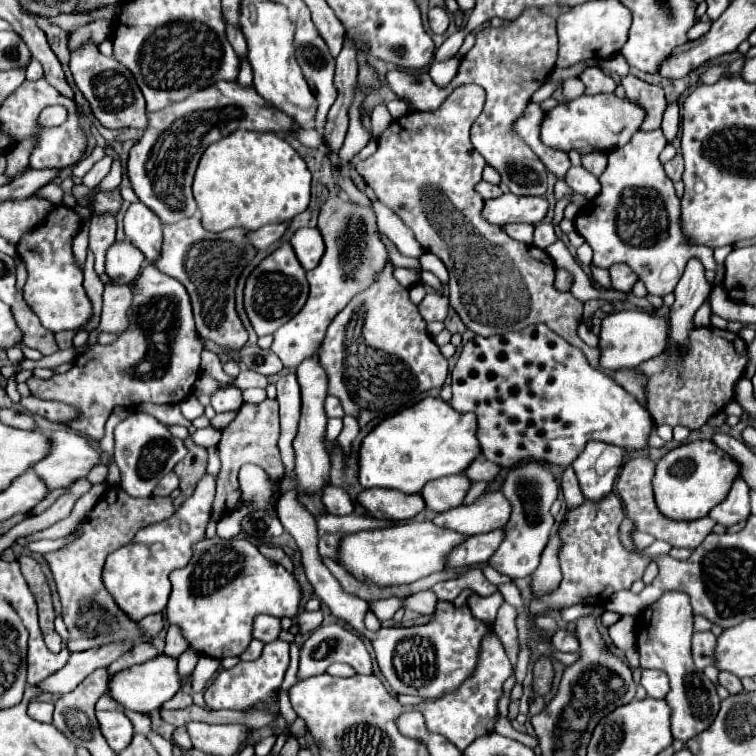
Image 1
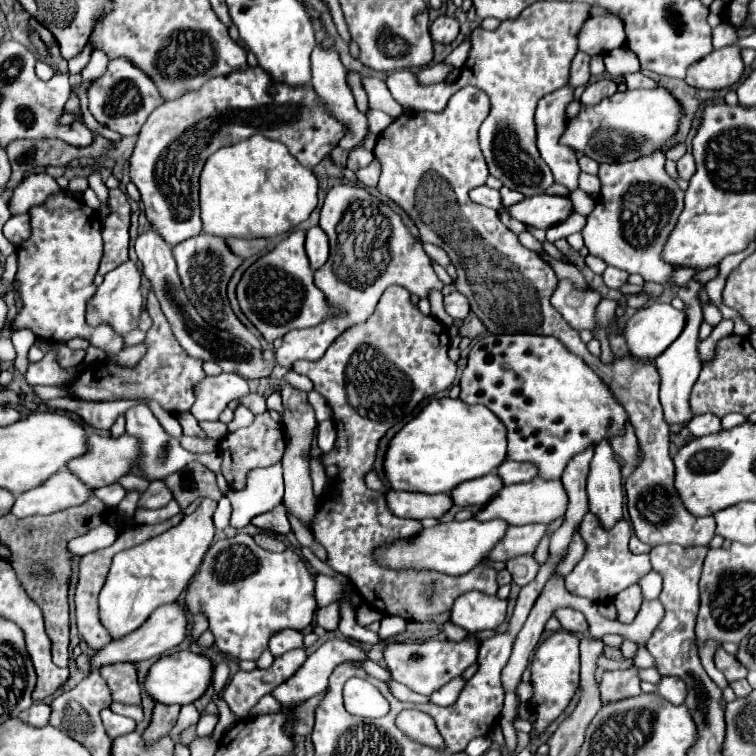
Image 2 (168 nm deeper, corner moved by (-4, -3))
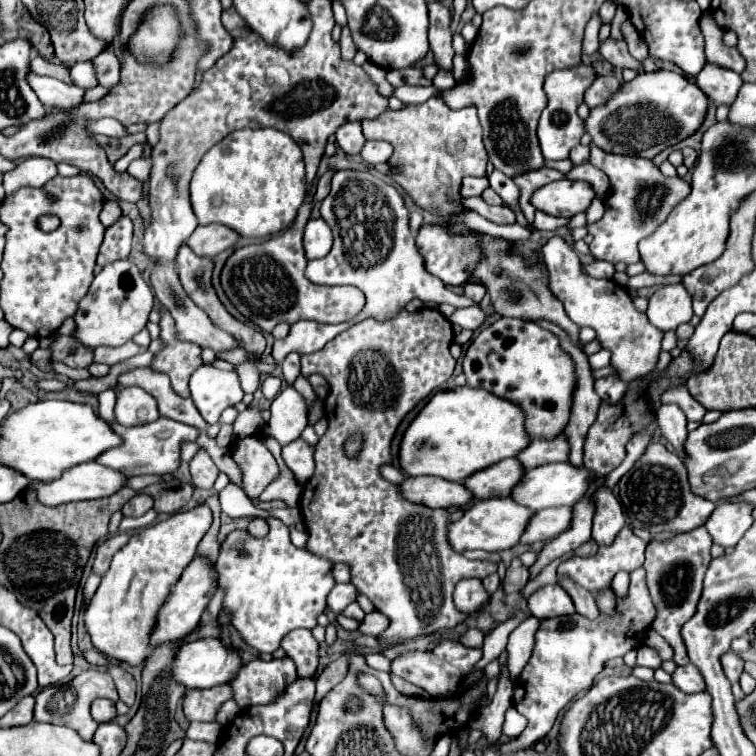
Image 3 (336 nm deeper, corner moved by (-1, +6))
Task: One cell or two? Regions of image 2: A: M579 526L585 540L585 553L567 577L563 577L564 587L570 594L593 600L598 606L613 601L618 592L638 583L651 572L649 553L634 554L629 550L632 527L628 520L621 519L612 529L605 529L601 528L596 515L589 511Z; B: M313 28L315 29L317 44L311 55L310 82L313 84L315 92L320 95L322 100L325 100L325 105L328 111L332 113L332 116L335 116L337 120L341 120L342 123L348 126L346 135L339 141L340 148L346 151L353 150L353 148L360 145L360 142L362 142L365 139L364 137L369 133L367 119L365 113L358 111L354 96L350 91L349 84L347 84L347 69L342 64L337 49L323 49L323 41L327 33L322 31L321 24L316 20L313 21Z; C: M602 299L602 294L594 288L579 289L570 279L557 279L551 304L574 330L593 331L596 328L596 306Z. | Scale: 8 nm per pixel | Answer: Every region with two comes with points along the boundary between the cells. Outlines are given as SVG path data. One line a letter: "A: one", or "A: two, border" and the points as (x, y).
A: one
B: one
C: one

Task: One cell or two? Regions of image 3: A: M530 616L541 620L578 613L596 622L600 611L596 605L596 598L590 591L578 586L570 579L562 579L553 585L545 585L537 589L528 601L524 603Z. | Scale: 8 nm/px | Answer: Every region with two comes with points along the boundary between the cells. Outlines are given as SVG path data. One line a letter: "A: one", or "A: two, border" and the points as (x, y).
A: two, border (559, 582), (560, 586), (569, 595), (576, 611)

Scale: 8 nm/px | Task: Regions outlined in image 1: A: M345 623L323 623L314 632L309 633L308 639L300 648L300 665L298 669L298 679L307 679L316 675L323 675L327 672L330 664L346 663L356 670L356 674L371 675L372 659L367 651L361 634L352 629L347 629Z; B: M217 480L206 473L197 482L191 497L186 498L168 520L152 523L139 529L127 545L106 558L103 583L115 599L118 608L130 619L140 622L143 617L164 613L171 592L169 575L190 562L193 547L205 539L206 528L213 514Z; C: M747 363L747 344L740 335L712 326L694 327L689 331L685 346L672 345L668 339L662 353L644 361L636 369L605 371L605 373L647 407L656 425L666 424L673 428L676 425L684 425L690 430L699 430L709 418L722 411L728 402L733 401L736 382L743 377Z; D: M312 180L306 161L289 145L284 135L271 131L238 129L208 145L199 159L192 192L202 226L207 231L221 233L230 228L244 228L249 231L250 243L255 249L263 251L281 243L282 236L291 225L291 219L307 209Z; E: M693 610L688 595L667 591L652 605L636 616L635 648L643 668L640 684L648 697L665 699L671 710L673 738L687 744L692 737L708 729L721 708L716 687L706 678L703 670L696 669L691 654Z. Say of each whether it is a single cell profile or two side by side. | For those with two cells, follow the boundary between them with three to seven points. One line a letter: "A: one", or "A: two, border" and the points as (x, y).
A: one
B: one
C: two, border (635, 370), (645, 378), (643, 389), (645, 404)
D: two, border (290, 222), (268, 223), (249, 232)
E: two, border (643, 669), (657, 668), (666, 675), (669, 690), (665, 698)

